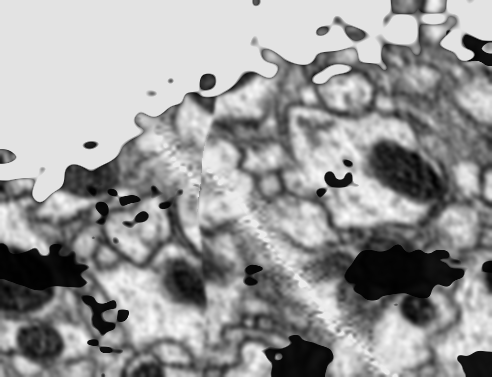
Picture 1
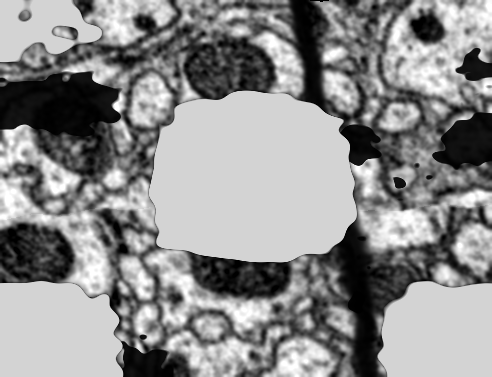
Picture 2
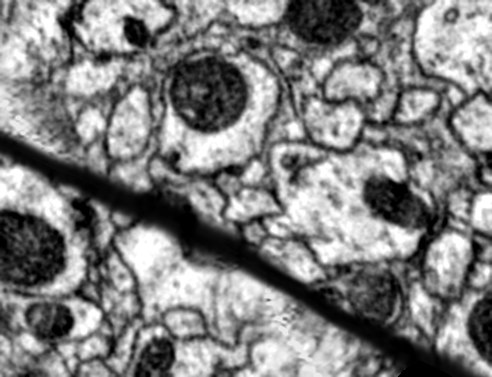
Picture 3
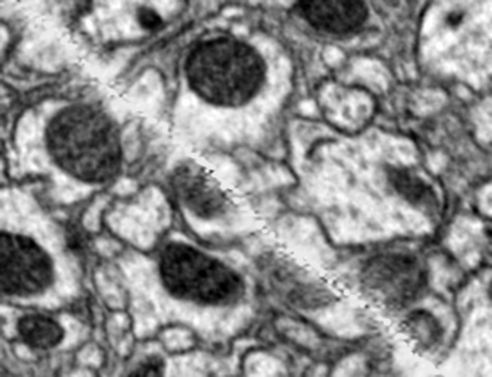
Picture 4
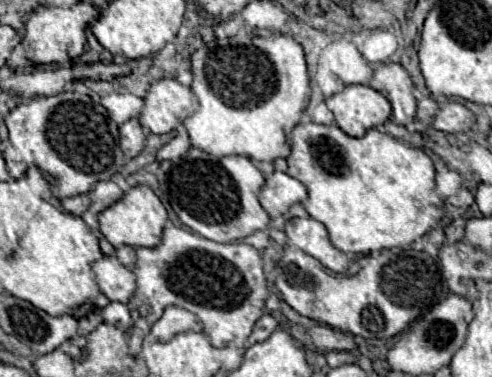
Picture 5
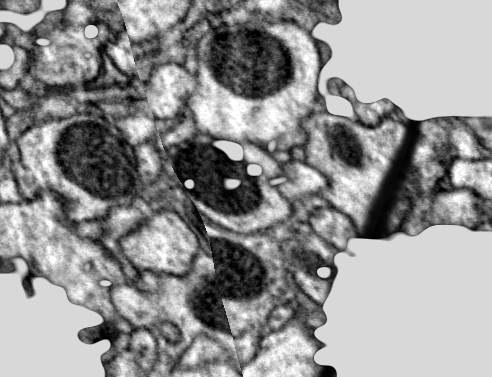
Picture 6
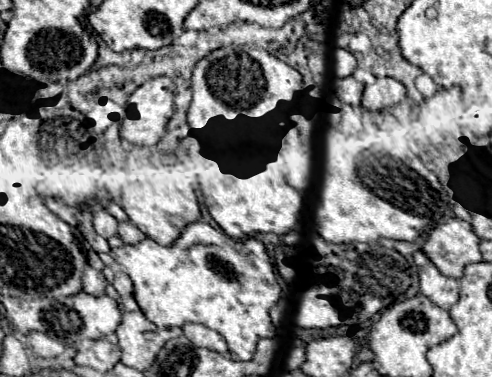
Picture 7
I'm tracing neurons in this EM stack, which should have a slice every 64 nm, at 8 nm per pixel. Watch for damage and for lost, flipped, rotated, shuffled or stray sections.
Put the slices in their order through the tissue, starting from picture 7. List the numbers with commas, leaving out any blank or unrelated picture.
7, 1, 3, 4, 2, 6, 5

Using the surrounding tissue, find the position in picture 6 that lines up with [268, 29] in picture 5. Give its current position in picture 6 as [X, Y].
[281, 17]

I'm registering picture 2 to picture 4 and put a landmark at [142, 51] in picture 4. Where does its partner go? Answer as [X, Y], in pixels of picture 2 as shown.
[138, 53]

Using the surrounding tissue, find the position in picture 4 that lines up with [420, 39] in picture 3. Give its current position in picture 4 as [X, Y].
[424, 37]

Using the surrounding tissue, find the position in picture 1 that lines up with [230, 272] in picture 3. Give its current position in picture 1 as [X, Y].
[211, 289]

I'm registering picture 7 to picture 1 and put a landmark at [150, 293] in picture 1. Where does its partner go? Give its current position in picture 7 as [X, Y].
[182, 276]

